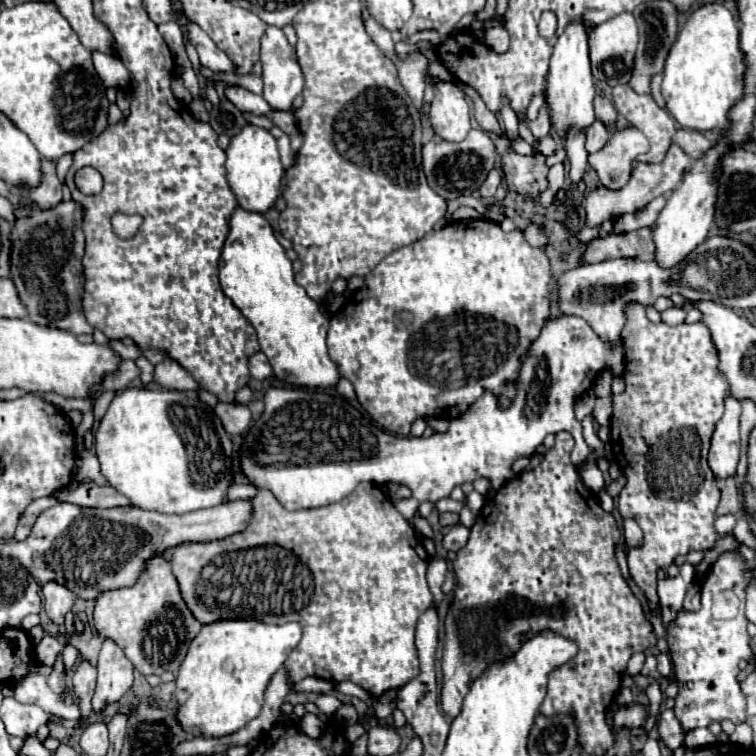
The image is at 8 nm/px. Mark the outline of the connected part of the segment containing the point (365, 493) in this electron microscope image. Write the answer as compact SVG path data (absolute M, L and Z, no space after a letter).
M370 482L358 484L356 490L352 494L348 494L342 502L322 506L322 508L312 508L312 510L294 510L294 512L286 510L274 498L274 494L270 490L260 490L258 496L254 498L254 518L252 518L248 530L244 530L242 534L234 534L230 538L218 540L218 542L208 542L208 544L186 542L182 546L176 546L174 554L170 558L170 564L172 564L172 574L178 580L180 594L188 606L188 610L194 614L194 618L200 624L212 624L212 622L220 622L220 620L240 620L240 618L244 618L244 620L250 618L250 620L258 620L258 622L266 622L266 624L298 622L302 626L302 640L284 664L290 682L300 682L306 676L316 676L316 678L324 678L324 680L332 680L332 682L350 680L350 682L358 684L360 688L364 688L366 692L380 696L388 688L400 688L400 686L408 684L420 672L418 650L414 646L414 634L416 634L418 616L432 604L432 594L430 594L428 582L426 582L428 552L424 550L422 542L418 540L414 526L408 520L404 520L404 516L394 508L394 504L384 496L384 492L378 486L372 486Z

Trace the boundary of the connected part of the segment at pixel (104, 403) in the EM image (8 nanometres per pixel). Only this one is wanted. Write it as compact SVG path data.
M104 392L98 400L96 400L96 406L94 406L94 416L96 416L96 420L100 420L104 414L106 414L106 408L108 408L108 404L110 404L110 400L114 398L115 392Z

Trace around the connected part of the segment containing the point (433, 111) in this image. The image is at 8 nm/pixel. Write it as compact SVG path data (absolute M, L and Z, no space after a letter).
M438 82L428 118L438 136L460 142L470 132L470 106L466 94L454 82Z

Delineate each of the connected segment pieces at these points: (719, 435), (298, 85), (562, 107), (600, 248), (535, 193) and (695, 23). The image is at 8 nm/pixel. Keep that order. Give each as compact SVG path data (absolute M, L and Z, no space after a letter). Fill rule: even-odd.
M726 396L724 400L726 412L716 424L712 446L708 454L710 468L716 478L728 478L736 474L736 466L740 460L740 402L734 396Z
M270 26L264 32L262 48L260 48L260 62L262 62L262 80L264 80L264 94L262 96L276 110L290 110L292 100L304 88L304 74L302 74L298 58L296 58L296 48L286 40L284 32L278 26Z
M570 22L562 36L558 36L550 58L546 102L550 104L552 112L552 128L560 136L566 136L568 128L588 128L590 122L594 122L592 100L596 96L596 88L588 58L588 32L590 28L584 22Z
M642 228L628 234L596 238L588 244L580 264L596 264L614 258L650 258L654 254L652 230Z
M506 148L500 170L506 178L508 190L522 198L538 198L548 188L548 166L542 154L522 156L516 150Z
M722 4L700 6L686 20L666 60L664 80L662 80L662 96L666 100L666 108L682 128L692 128L698 132L726 130L730 126L728 112L744 96L744 72L746 72L746 60L744 52L740 50L740 30L734 22L734 16Z

